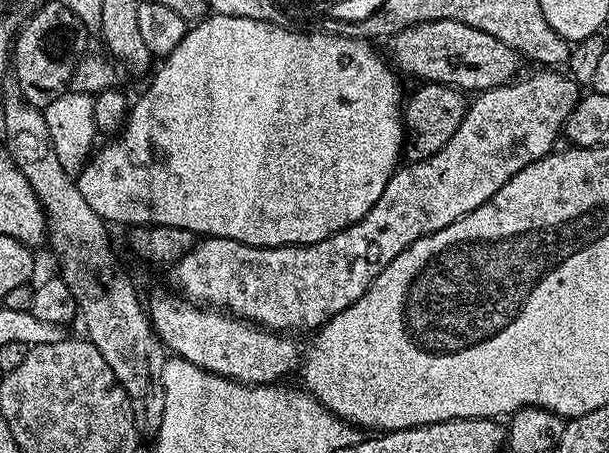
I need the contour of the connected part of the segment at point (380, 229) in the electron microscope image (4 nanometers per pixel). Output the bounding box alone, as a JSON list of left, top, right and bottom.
[172,67,580,335]

